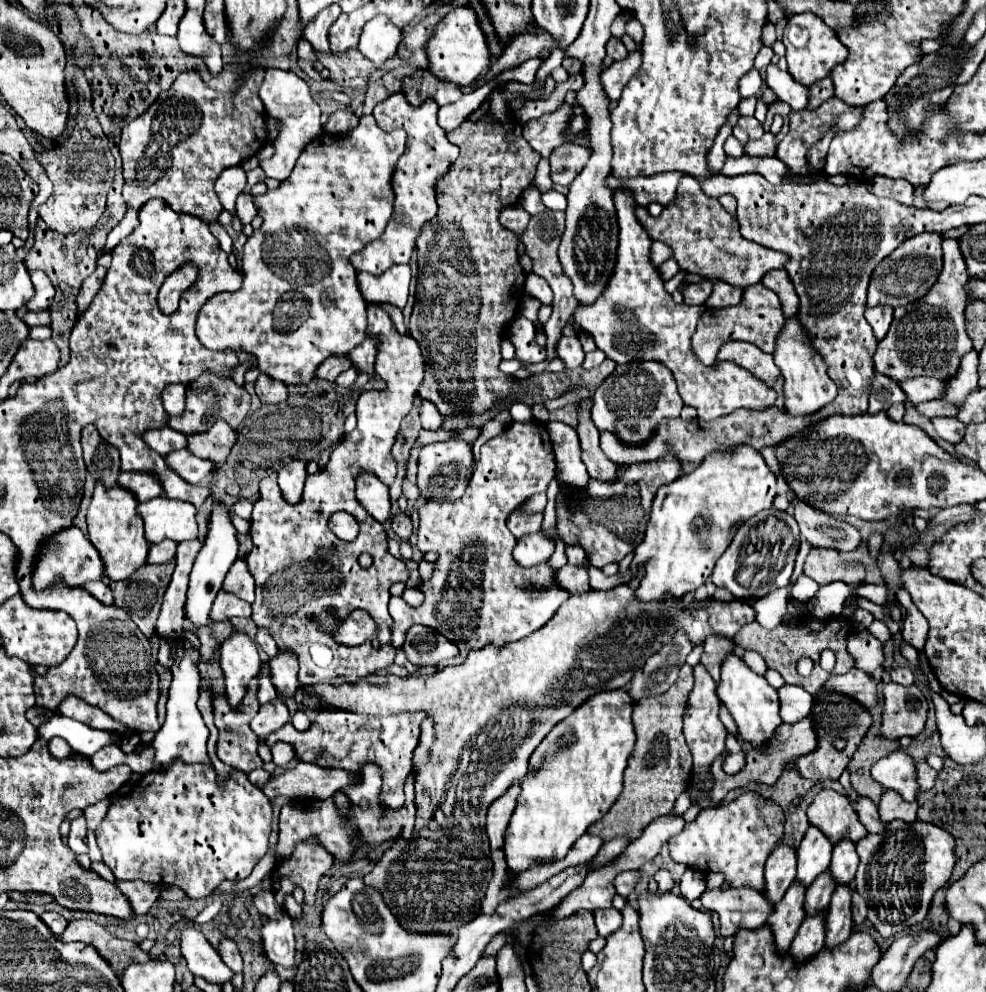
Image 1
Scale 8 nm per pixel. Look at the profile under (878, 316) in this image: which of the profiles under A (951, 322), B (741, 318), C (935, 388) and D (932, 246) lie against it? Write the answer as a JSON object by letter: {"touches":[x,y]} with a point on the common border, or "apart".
{"A":{"touches":[889,326]},"B":"apart","C":"apart","D":{"touches":[880,305]}}

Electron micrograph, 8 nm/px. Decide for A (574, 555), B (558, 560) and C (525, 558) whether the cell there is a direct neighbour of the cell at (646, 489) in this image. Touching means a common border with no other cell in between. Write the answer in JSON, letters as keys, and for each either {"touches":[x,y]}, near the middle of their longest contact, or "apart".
{"A":{"touches":[581,549]},"B":{"touches":[559,539]},"C":{"touches":[547,537]}}

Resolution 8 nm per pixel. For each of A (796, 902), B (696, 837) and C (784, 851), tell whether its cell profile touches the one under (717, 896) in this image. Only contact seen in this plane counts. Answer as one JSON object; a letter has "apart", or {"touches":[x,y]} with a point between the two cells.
{"A":{"touches":[770,913]},"B":{"touches":[747,886]},"C":{"touches":[769,899]}}

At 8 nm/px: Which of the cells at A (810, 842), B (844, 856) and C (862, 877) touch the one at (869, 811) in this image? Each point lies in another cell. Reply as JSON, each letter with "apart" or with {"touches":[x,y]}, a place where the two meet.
{"A":"apart","B":"apart","C":{"touches":[880,831]}}

